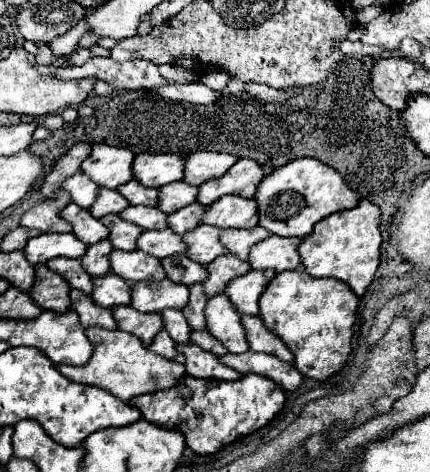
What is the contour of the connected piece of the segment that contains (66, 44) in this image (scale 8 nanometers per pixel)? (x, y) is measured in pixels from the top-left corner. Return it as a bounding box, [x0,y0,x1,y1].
[49,19,87,55]

